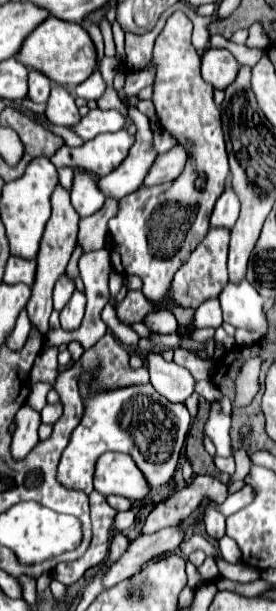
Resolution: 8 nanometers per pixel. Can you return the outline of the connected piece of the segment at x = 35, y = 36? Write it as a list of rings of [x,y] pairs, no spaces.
[[[49,16],[43,24],[35,28],[35,32],[29,34],[29,38],[23,42],[17,60],[23,62],[29,68],[41,70],[47,78],[61,86],[77,86],[85,82],[97,68],[97,50],[87,34],[87,30],[81,24],[65,22],[55,16]]]

